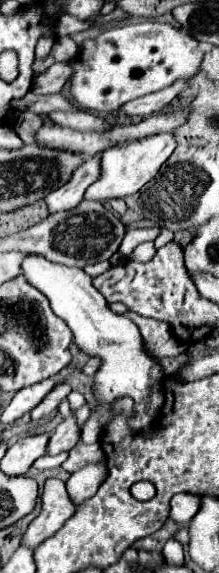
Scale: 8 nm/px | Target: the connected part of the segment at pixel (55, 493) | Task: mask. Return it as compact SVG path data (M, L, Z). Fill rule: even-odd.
M49 478L45 482L41 498L43 498L41 514L29 524L21 540L21 544L27 544L31 550L35 550L51 534L55 534L75 512L75 506L67 496L65 482L59 478Z

